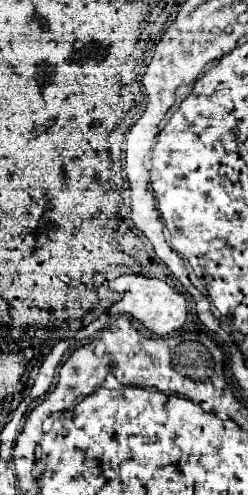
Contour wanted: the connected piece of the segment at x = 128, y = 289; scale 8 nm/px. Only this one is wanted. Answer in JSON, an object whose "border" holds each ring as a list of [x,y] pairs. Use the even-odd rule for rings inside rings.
{"border":[[[122,275],[114,281],[110,281],[110,291],[114,293],[114,303],[110,307],[108,314],[103,314],[100,319],[109,318],[108,315],[130,315],[132,319],[136,319],[138,323],[142,323],[148,331],[166,337],[172,331],[180,329],[186,321],[186,299],[176,293],[166,281],[160,279],[148,279],[142,275]]]}

